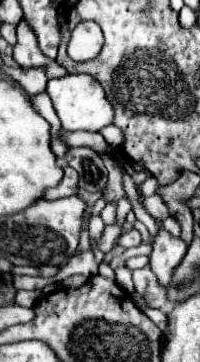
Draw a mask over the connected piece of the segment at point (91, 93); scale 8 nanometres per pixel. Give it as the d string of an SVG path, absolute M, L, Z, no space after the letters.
M87 73L81 75L65 75L59 79L49 79L47 93L53 101L53 107L63 123L65 131L101 131L109 123L113 123L113 107L105 97L105 91L97 79L93 79Z

